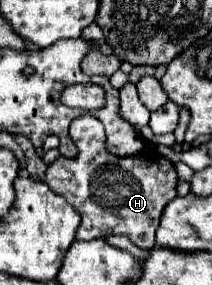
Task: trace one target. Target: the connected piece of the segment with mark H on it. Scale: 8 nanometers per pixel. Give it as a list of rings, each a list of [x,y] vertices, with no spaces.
[[[81,115],[71,123],[69,135],[79,147],[79,157],[67,159],[60,156],[47,169],[47,185],[65,197],[83,217],[77,239],[89,241],[109,235],[125,235],[139,249],[151,249],[155,245],[155,231],[159,227],[161,213],[169,201],[177,197],[177,173],[169,159],[157,149],[143,149],[135,157],[115,157],[105,149],[103,125],[91,117]]]

